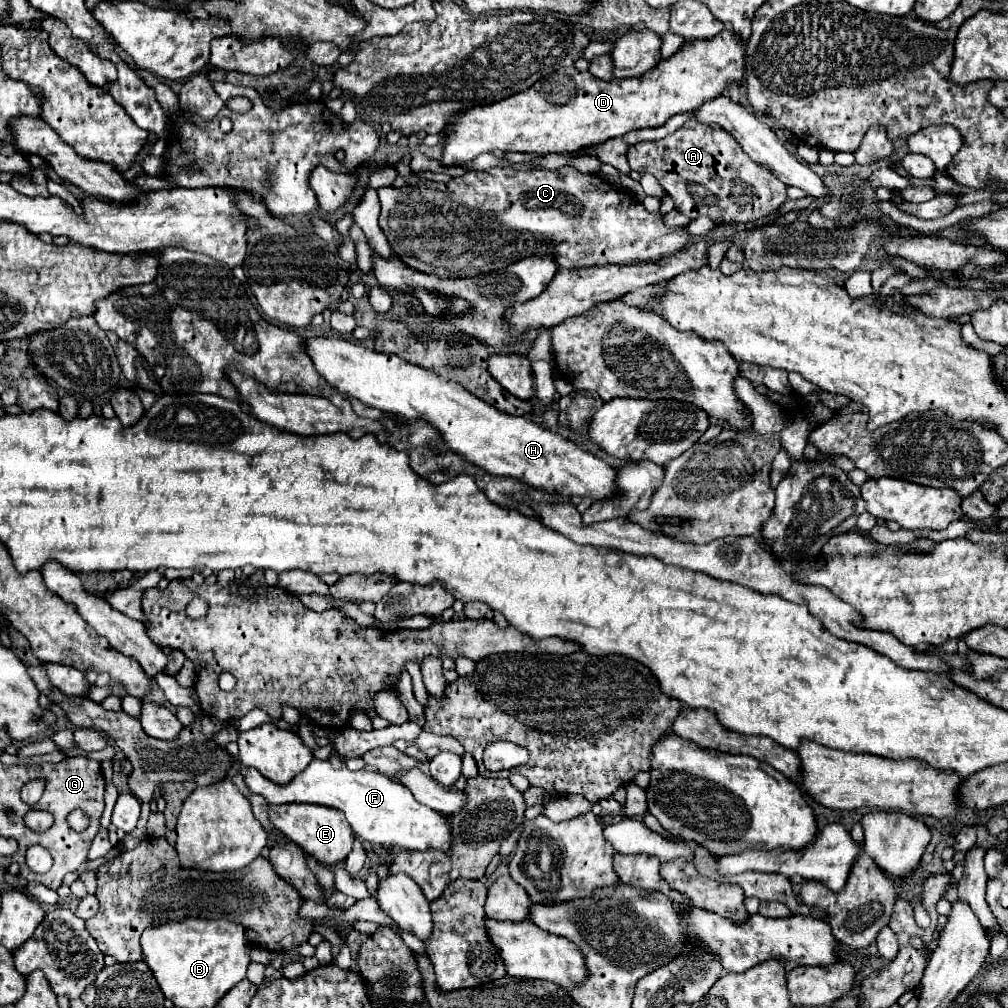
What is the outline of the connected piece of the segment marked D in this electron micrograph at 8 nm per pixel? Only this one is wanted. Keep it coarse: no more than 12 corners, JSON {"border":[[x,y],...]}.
{"border":[[687,39],[643,77],[559,69],[449,123],[443,163],[573,153],[743,81],[745,41]]}

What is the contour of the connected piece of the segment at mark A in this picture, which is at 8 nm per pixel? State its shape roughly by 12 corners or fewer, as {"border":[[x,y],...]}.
{"border":[[721,125],[631,145],[689,219],[753,223],[787,201]]}

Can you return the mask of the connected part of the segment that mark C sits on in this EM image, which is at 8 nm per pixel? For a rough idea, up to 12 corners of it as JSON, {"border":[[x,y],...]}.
{"border":[[573,167],[383,187],[379,227],[441,279],[697,241]]}

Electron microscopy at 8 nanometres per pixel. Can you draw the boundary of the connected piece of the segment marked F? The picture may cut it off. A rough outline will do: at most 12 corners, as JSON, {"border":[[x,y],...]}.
{"border":[[337,755],[289,785],[241,765],[269,805],[345,813],[371,845],[451,847],[451,825],[381,773]]}

